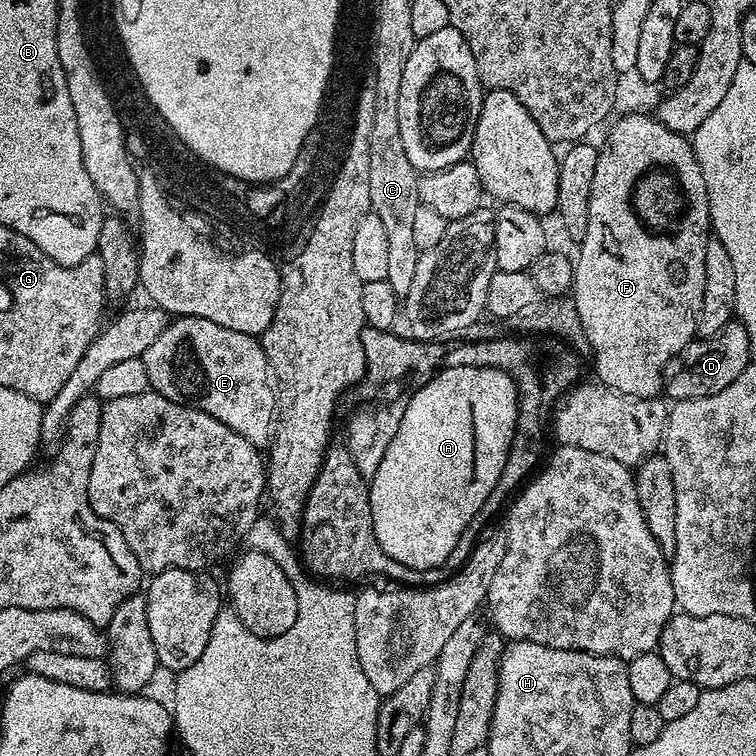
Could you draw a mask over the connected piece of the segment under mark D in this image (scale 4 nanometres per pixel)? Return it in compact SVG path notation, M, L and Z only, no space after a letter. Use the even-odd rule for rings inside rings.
M733 322L714 336L693 339L683 353L684 369L677 376L669 375L666 380L666 396L669 401L689 400L690 398L706 398L710 394L718 394L718 390L726 390L746 366L753 363L754 353L750 350L750 334L746 334L746 326Z

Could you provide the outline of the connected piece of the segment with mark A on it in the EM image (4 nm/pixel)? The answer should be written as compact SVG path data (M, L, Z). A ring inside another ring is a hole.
M463 362L457 368L444 366L439 369L431 378L425 379L424 384L408 402L403 405L401 414L401 425L398 426L397 433L386 448L381 462L374 470L374 474L367 481L368 485L368 507L367 515L370 517L372 533L377 539L378 546L394 562L400 562L402 566L412 567L416 571L430 571L432 569L443 569L443 564L447 565L452 558L454 546L458 546L458 538L470 526L473 520L477 519L486 502L490 498L490 490L498 484L498 478L502 478L502 470L506 466L506 458L510 454L510 446L516 439L516 423L520 413L520 402L516 395L516 383L512 381L512 376L497 368L479 368L470 362Z

